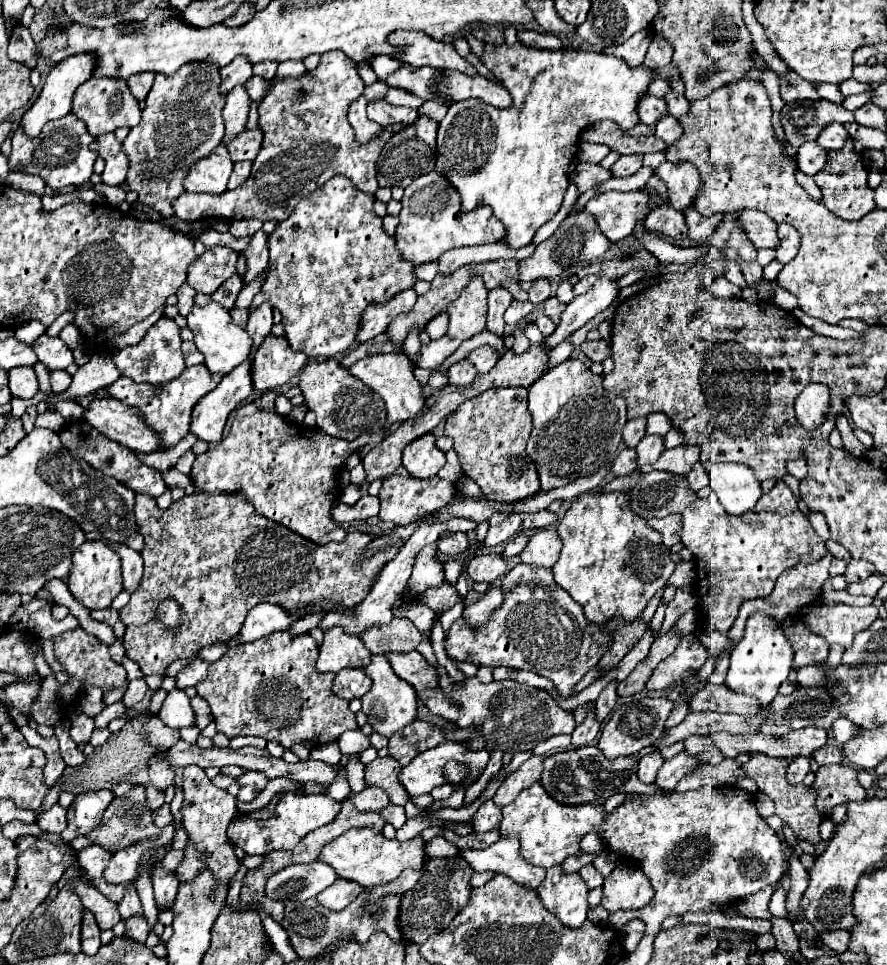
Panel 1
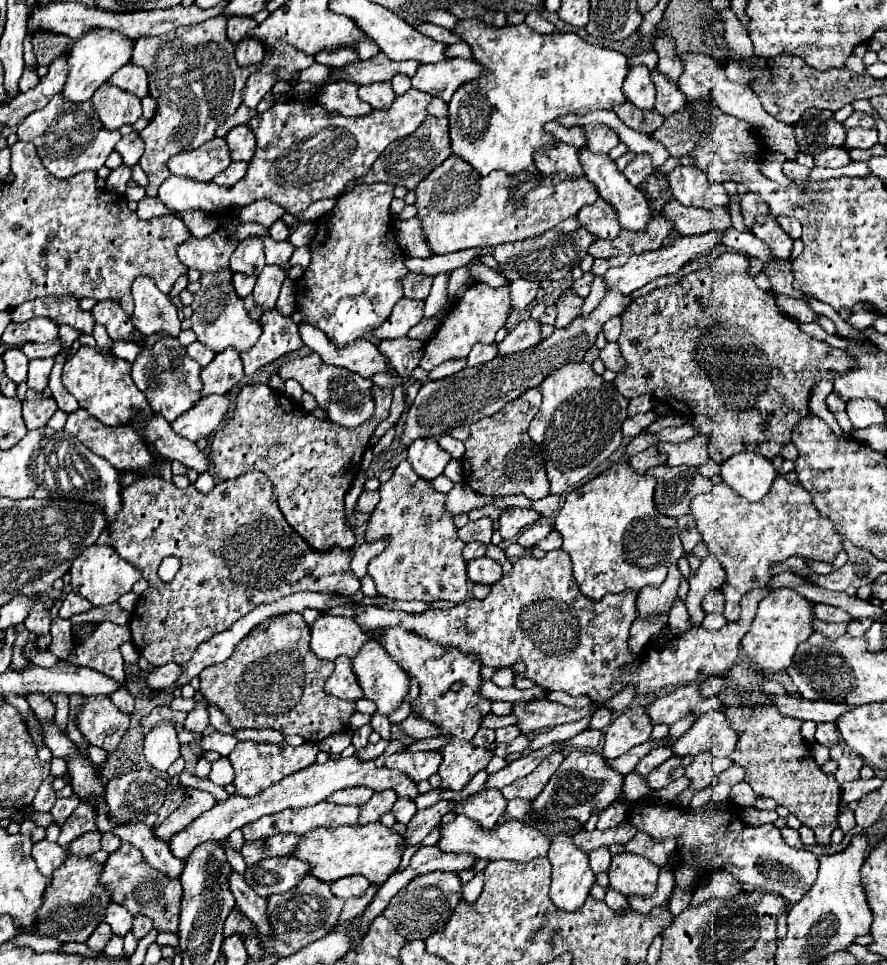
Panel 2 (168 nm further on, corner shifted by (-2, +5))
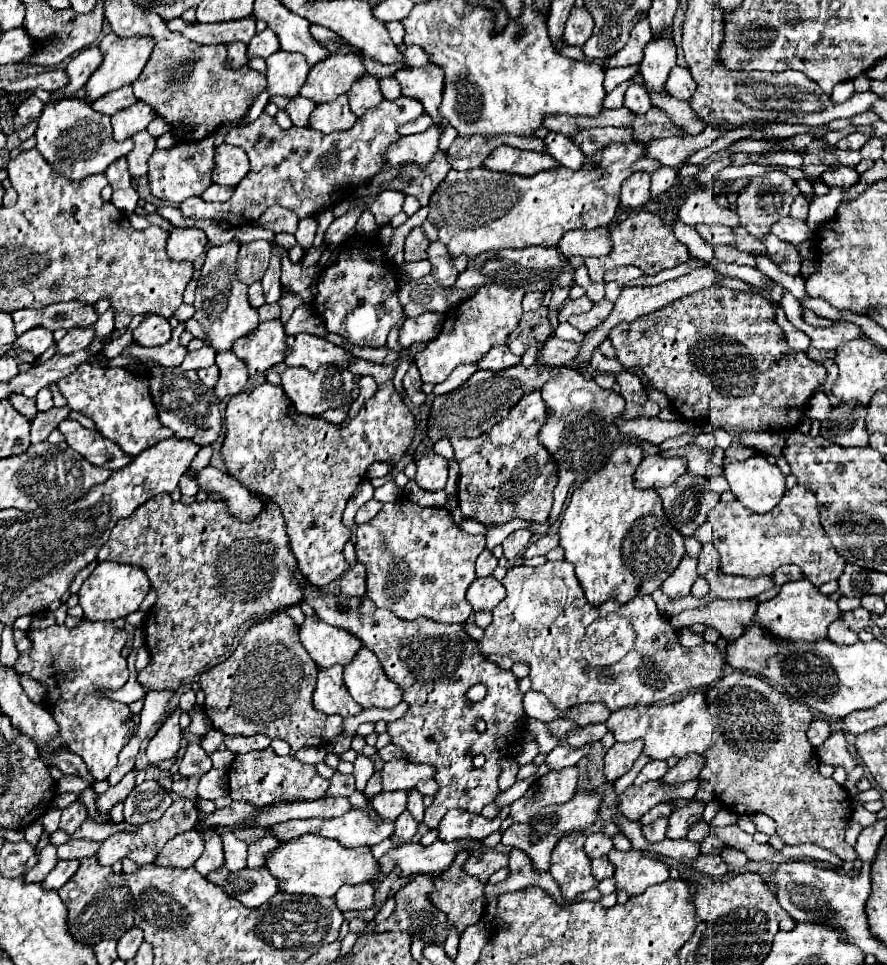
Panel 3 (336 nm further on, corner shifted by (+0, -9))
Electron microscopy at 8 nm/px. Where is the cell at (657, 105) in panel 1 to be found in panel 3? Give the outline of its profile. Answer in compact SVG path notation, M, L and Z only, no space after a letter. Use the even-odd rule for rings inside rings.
M632 83L632 85L628 87L628 91L626 91L624 107L626 107L626 109L630 109L632 113L638 113L638 115L646 113L646 111L652 107L650 97L648 97L648 91L646 91L644 87L640 87L640 85Z

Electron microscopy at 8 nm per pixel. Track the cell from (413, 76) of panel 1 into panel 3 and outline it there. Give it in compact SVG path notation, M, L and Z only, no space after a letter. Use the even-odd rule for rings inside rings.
M328 55L328 59L322 59L310 69L300 95L314 103L334 101L338 95L346 93L360 75L364 75L364 65L358 55Z

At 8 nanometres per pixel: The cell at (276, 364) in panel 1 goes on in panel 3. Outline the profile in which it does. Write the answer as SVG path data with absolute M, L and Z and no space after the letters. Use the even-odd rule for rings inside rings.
M280 319L262 321L252 335L236 339L232 351L248 365L250 377L256 377L286 359L288 345L284 345L284 339L286 333Z

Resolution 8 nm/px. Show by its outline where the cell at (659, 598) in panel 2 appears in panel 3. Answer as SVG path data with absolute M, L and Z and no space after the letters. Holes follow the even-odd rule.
M684 553L684 557L682 557L680 565L676 567L676 571L662 583L662 591L670 599L690 595L690 589L692 589L696 577L698 577L698 559Z

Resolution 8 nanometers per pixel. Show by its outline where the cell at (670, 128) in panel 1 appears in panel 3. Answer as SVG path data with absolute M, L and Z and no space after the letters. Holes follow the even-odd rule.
M652 37L652 41L644 47L644 59L640 63L640 73L646 83L660 93L664 91L664 83L668 71L676 65L676 45L670 37Z

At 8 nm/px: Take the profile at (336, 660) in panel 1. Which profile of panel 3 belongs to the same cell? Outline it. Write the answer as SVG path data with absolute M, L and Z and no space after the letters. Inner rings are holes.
M306 617L298 635L318 667L332 667L336 663L348 665L362 647L360 639L346 629L332 627L316 617Z

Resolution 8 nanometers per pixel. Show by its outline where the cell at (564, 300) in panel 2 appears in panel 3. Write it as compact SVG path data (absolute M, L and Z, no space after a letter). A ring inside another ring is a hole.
M602 299L602 301L600 301L598 305L594 305L588 313L584 313L584 315L574 315L568 323L570 323L572 327L576 327L578 331L588 333L588 331L592 331L594 327L598 327L598 325L612 313L612 309L614 309L614 303L608 301L608 299Z

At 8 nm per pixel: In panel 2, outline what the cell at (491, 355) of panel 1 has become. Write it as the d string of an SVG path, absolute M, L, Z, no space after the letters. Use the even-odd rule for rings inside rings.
M524 319L516 325L516 329L512 329L504 341L496 343L498 347L498 355L510 355L516 351L526 351L528 347L534 347L538 341L542 341L540 337L540 323L534 319Z

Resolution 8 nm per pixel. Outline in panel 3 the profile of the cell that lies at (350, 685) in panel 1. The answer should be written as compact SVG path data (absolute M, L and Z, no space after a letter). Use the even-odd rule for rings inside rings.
M332 665L328 669L318 669L316 689L312 693L312 703L316 711L332 713L340 717L352 717L362 711L362 707L350 697L342 681L342 665Z

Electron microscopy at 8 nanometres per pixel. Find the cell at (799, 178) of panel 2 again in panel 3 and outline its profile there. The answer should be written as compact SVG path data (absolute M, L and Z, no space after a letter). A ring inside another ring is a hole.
M772 169L772 171L758 175L758 177L750 177L746 187L740 189L738 199L736 199L736 213L740 215L740 225L754 237L768 235L768 227L776 219L782 219L790 213L790 205L798 195L800 195L800 189L798 189L796 181L790 179L780 169Z

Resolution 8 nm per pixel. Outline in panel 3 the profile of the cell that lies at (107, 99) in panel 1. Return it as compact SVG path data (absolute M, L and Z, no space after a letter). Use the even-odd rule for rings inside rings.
M134 103L126 107L124 111L112 115L112 129L114 129L114 139L128 139L136 131L142 131L148 127L148 123L156 117L156 111L148 103Z

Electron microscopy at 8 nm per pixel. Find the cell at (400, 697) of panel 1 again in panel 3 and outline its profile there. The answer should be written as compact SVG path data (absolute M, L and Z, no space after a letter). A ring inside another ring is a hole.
M366 647L344 667L344 683L362 707L392 709L400 703L400 689L386 677L378 657Z

